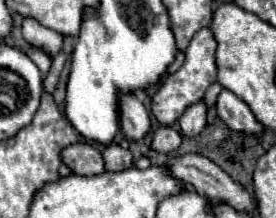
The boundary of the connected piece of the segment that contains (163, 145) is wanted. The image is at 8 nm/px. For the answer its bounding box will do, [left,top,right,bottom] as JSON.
[152,126,182,152]

